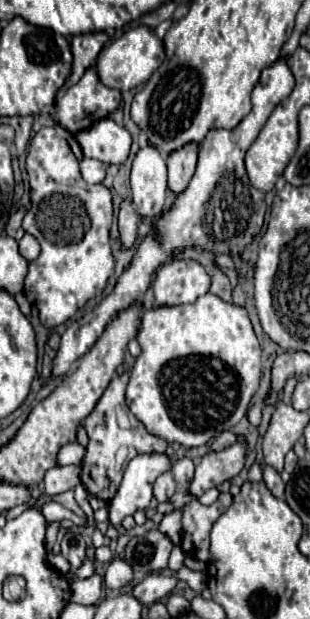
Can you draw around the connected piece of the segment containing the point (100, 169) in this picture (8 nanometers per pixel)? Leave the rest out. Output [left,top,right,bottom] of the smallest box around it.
[81,159,105,183]

